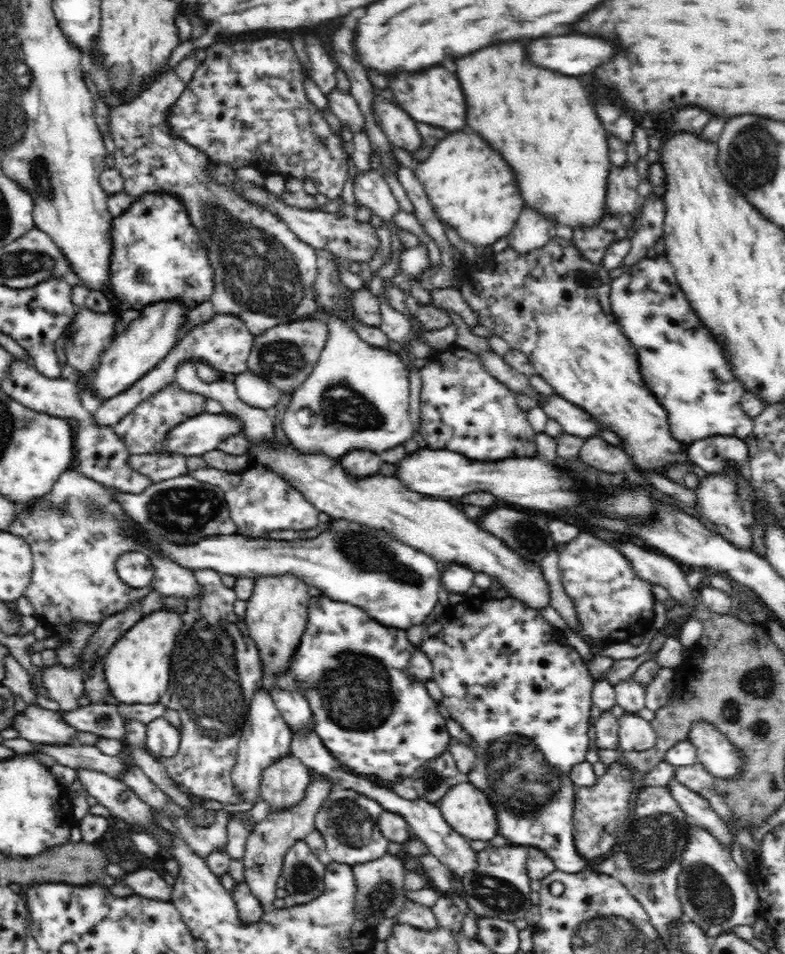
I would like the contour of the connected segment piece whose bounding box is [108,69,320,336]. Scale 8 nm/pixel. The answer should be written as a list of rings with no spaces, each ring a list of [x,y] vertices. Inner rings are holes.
[[[174,69],[165,70],[159,77],[154,77],[153,81],[140,92],[139,95],[133,97],[132,100],[125,101],[124,103],[115,102],[110,106],[109,110],[109,131],[111,138],[115,142],[115,151],[113,156],[115,157],[115,167],[120,171],[123,178],[123,190],[126,193],[132,195],[134,200],[143,193],[147,193],[149,190],[166,190],[168,193],[178,194],[184,201],[187,207],[187,211],[190,213],[191,220],[195,223],[199,234],[205,238],[207,252],[210,255],[211,264],[215,268],[215,287],[213,294],[211,295],[210,301],[214,304],[214,311],[216,313],[227,313],[233,316],[240,317],[242,319],[249,332],[256,336],[266,329],[273,328],[277,324],[290,324],[292,321],[299,321],[300,319],[306,319],[313,314],[314,311],[318,310],[318,289],[315,288],[315,281],[319,277],[319,264],[320,259],[316,257],[316,249],[304,242],[297,234],[294,234],[288,227],[287,224],[279,218],[277,214],[266,210],[263,206],[259,204],[253,204],[253,202],[248,202],[244,200],[234,189],[233,186],[226,186],[225,184],[220,184],[217,180],[211,177],[211,166],[209,166],[209,156],[194,148],[189,146],[183,140],[179,140],[177,136],[170,134],[169,127],[166,126],[165,113],[169,111],[169,106],[173,105],[178,97],[182,94],[185,84],[180,76],[176,74]]]

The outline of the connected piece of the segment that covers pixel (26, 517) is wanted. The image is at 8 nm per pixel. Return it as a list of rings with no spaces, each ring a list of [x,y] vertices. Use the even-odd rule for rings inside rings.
[[[78,469],[63,472],[56,480],[55,486],[45,497],[47,508],[36,510],[34,514],[24,514],[22,518],[16,518],[8,527],[8,531],[16,536],[24,537],[31,545],[32,574],[29,585],[24,594],[33,604],[39,619],[44,619],[48,624],[57,621],[60,624],[68,624],[69,621],[100,621],[124,610],[130,603],[141,601],[155,589],[162,598],[177,596],[178,599],[194,601],[203,596],[203,585],[196,579],[193,571],[181,567],[179,564],[169,562],[166,558],[154,558],[144,547],[135,546],[132,538],[127,538],[127,523],[125,510],[120,503],[107,491],[102,483],[86,477]],[[126,552],[142,552],[150,557],[154,565],[154,580],[150,586],[132,588],[128,586],[117,573],[116,559]]]

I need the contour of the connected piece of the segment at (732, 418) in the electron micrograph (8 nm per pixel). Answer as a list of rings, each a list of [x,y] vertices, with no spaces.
[[[666,254],[644,257],[627,271],[612,279],[610,284],[610,305],[621,332],[636,349],[640,372],[646,386],[656,397],[657,403],[668,413],[669,427],[678,442],[689,444],[692,438],[701,439],[714,435],[747,437],[753,429],[753,419],[743,410],[744,383],[735,376],[728,356],[722,346],[702,324],[699,314],[692,309],[684,292],[678,285],[675,270]]]

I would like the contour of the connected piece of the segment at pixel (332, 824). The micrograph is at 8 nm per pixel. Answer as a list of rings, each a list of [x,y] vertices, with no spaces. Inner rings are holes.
[[[335,786],[323,804],[324,808],[321,808],[315,815],[315,829],[316,824],[324,824],[326,836],[334,836],[336,842],[346,844],[346,846],[362,847],[372,842],[388,841],[377,826],[380,814],[385,811],[375,800],[354,790],[340,789]],[[374,827],[376,829],[373,830]]]

